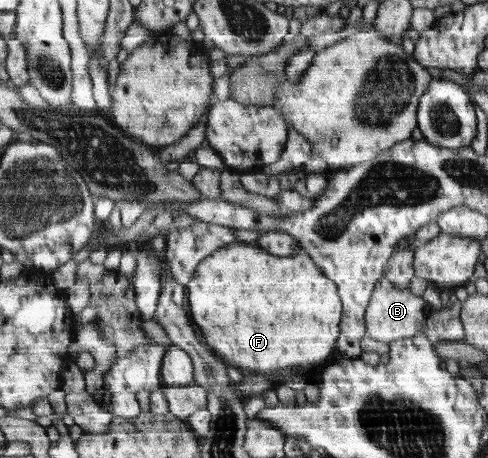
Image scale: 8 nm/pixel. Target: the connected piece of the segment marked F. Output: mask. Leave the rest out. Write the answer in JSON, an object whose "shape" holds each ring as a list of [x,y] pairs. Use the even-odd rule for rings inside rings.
{"shape":[[[234,242],[233,244],[230,244],[226,247],[220,248],[216,250],[212,255],[208,256],[200,265],[198,266],[198,269],[196,270],[196,273],[194,274],[194,278],[189,282],[189,284],[186,286],[187,293],[188,293],[188,302],[190,306],[190,315],[192,315],[191,319],[198,325],[198,329],[200,329],[200,333],[204,335],[204,343],[220,357],[220,359],[224,359],[224,355],[226,355],[226,361],[228,363],[234,363],[236,367],[244,367],[244,369],[254,369],[254,374],[256,371],[262,371],[264,374],[270,373],[270,371],[276,371],[276,369],[286,369],[286,367],[294,367],[294,365],[314,365],[318,366],[326,360],[332,352],[337,350],[337,344],[339,343],[339,339],[341,336],[341,323],[343,322],[343,300],[340,298],[340,289],[337,287],[337,284],[334,280],[329,279],[328,276],[318,267],[318,263],[314,261],[307,253],[300,252],[296,256],[290,256],[290,257],[284,257],[284,256],[277,256],[272,254],[269,251],[266,251],[264,248],[260,248],[258,245],[250,246],[246,243],[238,243]]]}

